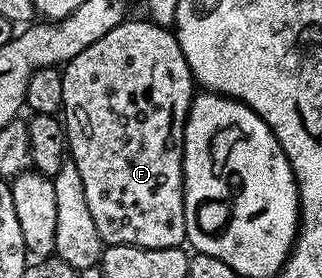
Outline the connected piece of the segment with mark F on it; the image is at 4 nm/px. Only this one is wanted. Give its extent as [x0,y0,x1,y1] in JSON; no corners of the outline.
[62,20,194,248]

